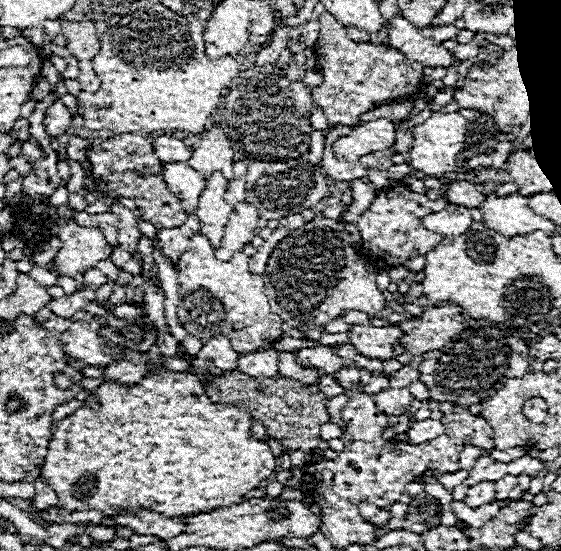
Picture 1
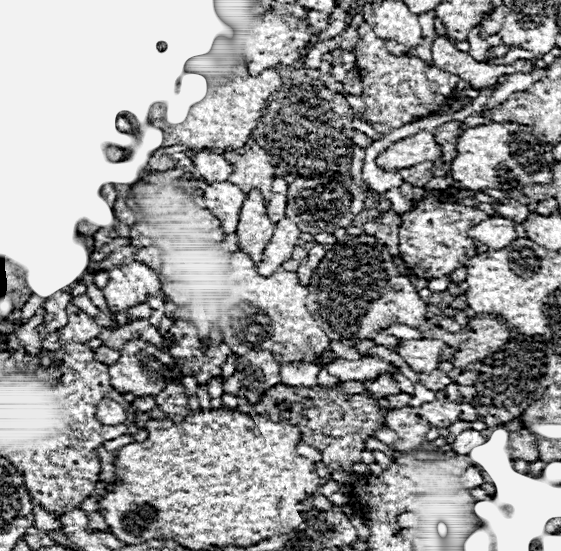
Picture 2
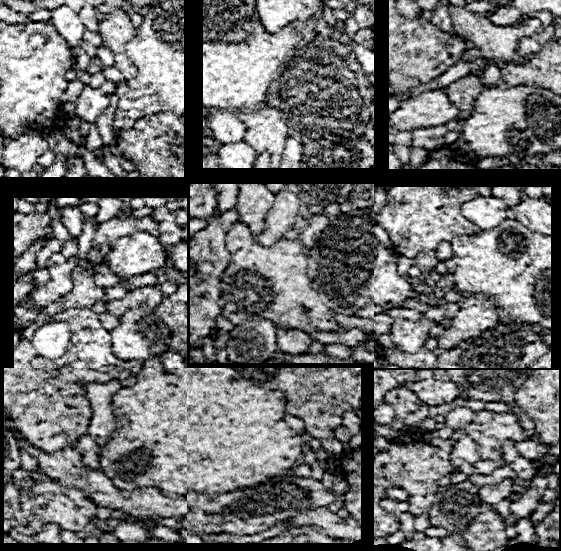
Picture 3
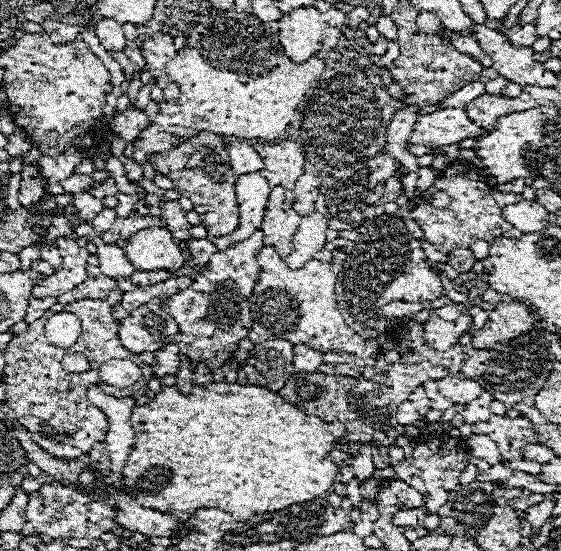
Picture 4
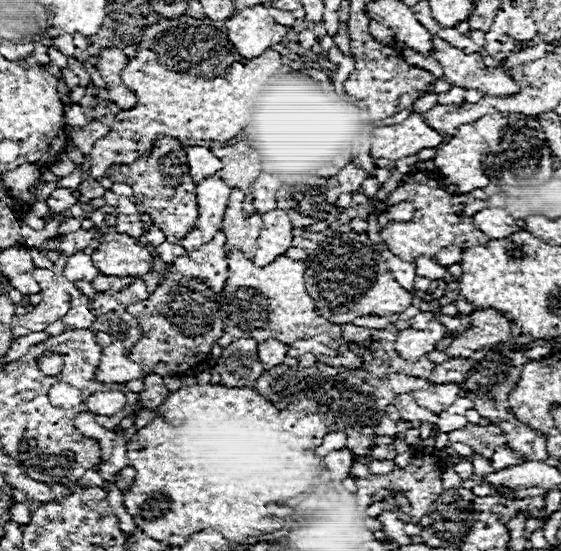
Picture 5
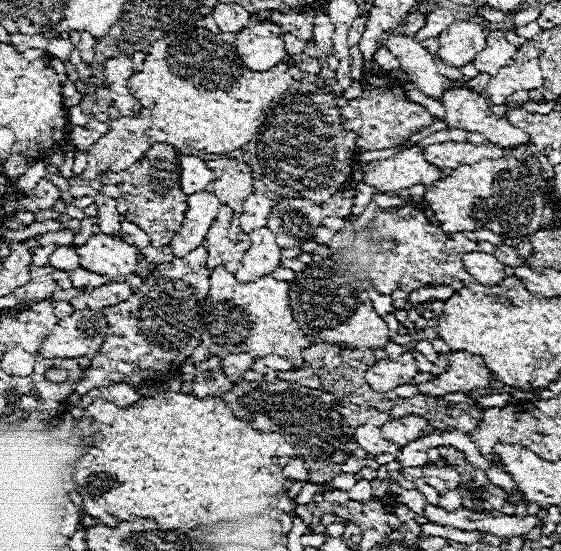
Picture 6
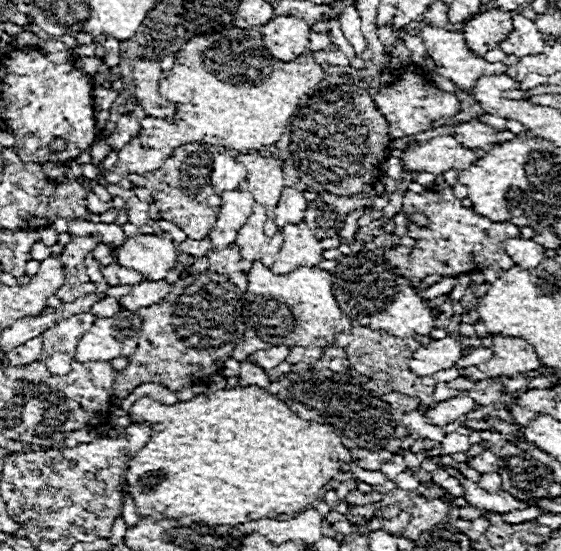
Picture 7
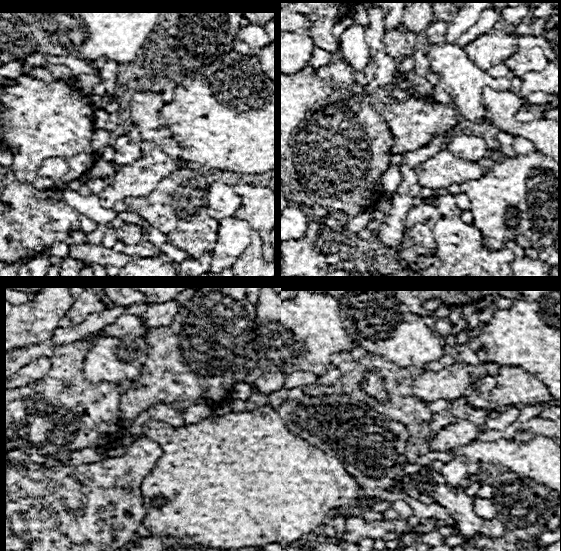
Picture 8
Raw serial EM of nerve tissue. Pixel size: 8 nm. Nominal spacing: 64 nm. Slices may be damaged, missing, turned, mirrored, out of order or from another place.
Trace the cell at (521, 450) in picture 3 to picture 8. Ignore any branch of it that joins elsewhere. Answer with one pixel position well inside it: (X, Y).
(484, 507)

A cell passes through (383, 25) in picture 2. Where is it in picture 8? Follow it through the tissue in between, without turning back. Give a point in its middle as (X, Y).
(463, 79)

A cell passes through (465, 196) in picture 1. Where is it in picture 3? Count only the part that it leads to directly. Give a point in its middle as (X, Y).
(506, 191)

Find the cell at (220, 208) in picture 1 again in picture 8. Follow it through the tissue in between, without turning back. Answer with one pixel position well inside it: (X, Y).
(250, 270)

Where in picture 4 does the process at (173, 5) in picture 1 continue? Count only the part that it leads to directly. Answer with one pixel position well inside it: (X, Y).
(264, 4)

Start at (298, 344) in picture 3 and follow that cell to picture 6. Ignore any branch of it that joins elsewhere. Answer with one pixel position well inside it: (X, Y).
(235, 364)

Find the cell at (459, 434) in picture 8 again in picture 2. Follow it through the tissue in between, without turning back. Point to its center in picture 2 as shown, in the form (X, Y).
(441, 414)

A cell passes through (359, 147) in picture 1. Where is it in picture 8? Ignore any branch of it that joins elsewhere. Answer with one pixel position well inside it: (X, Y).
(443, 170)

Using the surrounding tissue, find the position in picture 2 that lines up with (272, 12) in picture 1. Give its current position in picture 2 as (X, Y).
(310, 25)

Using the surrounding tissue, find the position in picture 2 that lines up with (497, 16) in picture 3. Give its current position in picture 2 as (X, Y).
(484, 55)

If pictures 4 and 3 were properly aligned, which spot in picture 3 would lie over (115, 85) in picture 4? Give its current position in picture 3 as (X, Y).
(76, 72)

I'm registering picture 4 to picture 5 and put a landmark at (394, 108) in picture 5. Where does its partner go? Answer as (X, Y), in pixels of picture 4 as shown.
(438, 97)

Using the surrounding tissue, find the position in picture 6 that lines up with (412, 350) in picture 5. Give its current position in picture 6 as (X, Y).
(381, 382)

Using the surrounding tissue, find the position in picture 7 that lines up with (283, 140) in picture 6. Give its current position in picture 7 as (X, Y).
(313, 131)

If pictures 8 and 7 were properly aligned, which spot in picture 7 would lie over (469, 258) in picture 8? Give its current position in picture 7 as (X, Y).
(469, 243)

